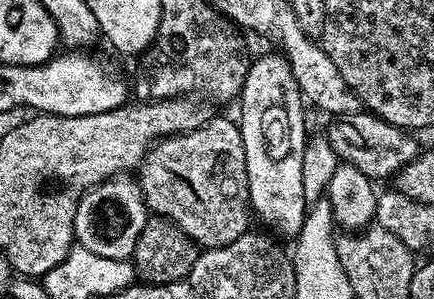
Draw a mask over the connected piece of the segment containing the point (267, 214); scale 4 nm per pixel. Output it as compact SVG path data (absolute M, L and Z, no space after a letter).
M275 53L264 54L249 65L244 87L238 95L238 125L242 132L242 148L246 148L246 180L251 213L255 217L257 214L269 226L269 231L277 230L272 232L285 234L288 240L292 240L299 234L306 213L302 186L306 103L287 58L283 53Z

